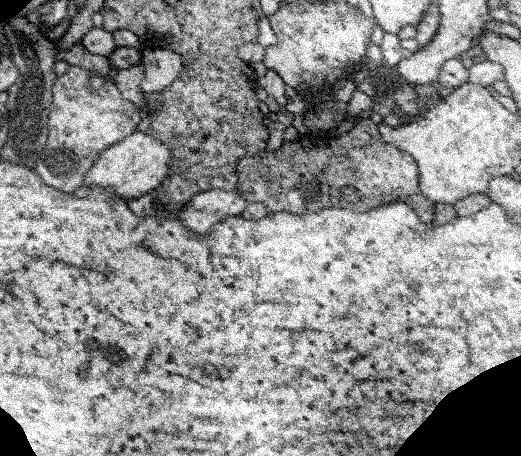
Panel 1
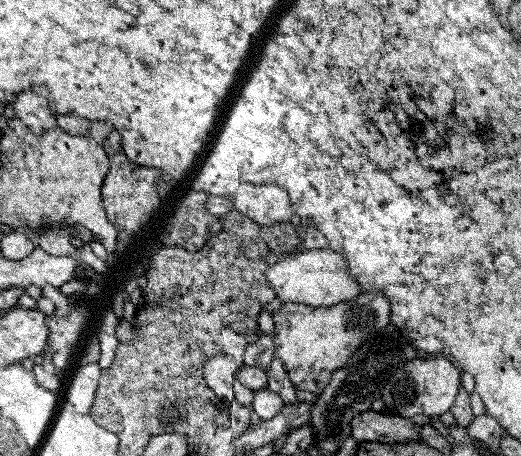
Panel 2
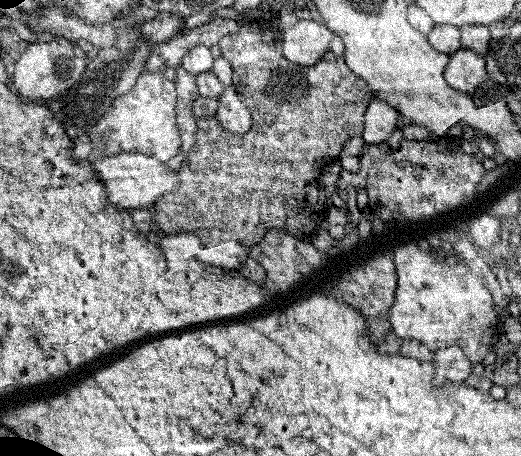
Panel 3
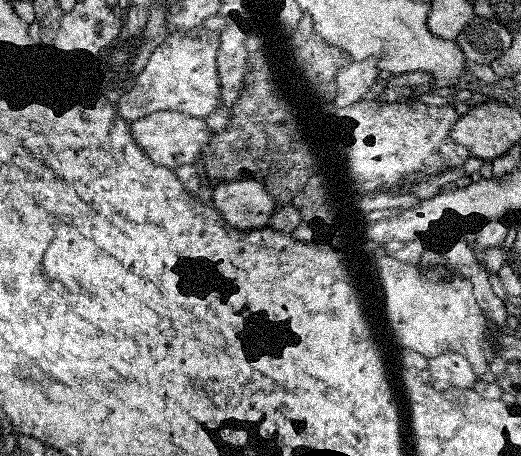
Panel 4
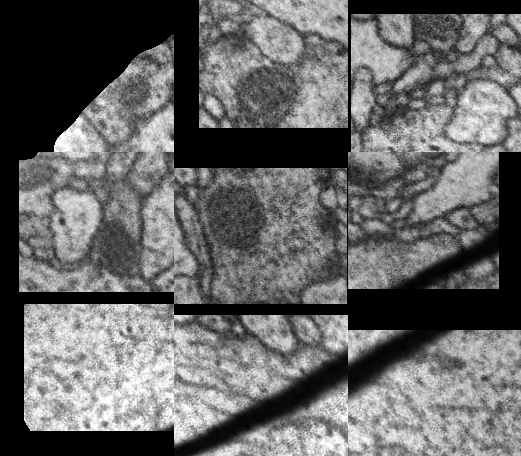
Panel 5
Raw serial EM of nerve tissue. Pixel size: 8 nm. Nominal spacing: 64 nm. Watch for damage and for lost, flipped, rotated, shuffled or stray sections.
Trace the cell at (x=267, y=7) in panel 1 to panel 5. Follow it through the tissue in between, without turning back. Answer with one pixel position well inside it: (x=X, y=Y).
(x=363, y=99)

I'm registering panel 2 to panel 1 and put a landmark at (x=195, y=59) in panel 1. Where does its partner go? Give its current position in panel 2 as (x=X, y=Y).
(x=186, y=364)

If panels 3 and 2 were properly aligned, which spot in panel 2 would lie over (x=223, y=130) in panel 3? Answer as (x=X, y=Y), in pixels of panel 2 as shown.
(x=236, y=334)

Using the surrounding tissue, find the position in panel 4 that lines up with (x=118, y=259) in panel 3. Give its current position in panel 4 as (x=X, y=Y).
(x=164, y=216)

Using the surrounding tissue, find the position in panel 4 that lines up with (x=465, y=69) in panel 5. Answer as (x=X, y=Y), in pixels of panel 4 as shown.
(x=492, y=86)

